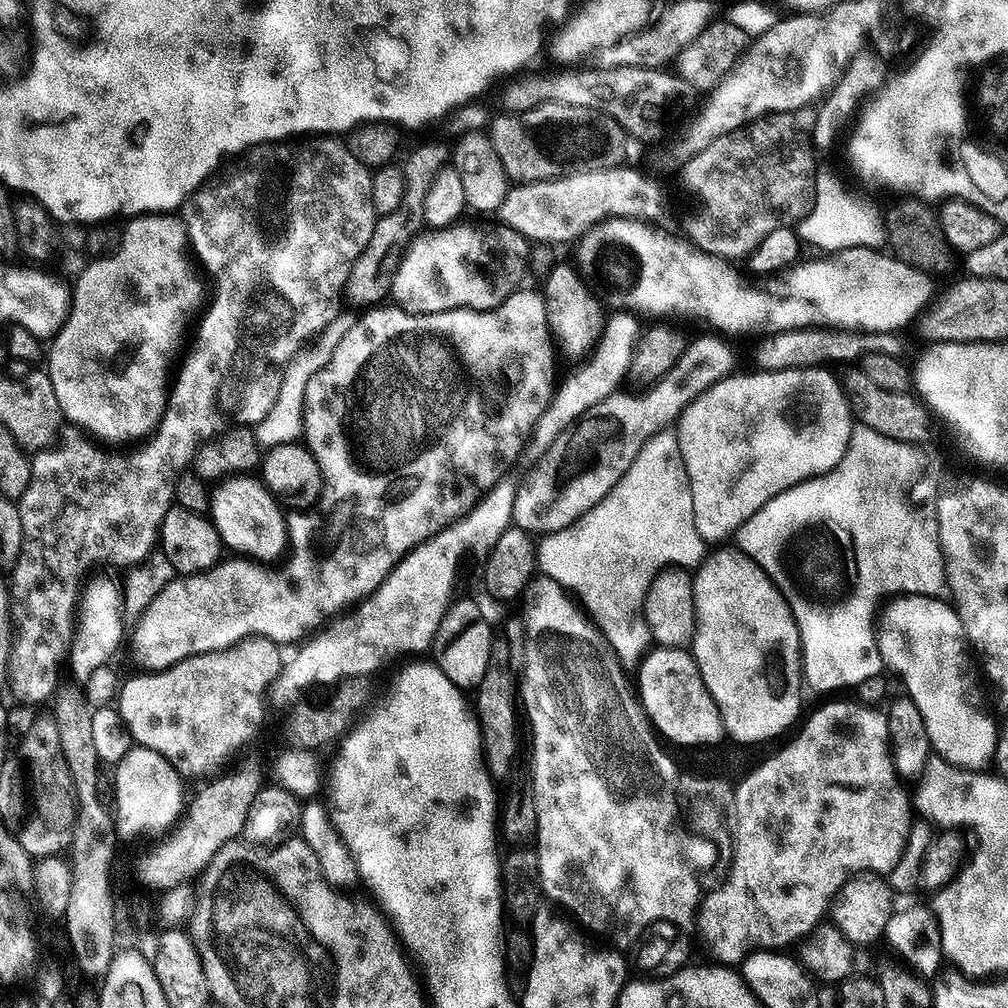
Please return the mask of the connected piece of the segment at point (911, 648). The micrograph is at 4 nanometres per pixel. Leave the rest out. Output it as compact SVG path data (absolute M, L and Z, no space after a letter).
M899 595L883 605L879 618L880 633L875 633L874 638L880 647L884 668L900 675L900 680L904 683L903 691L922 714L926 734L929 735L934 752L960 768L987 769L996 754L998 724L992 721L991 714L984 709L984 696L980 693L979 682L976 681L976 668L968 664L970 645L955 607L951 603L928 596Z

